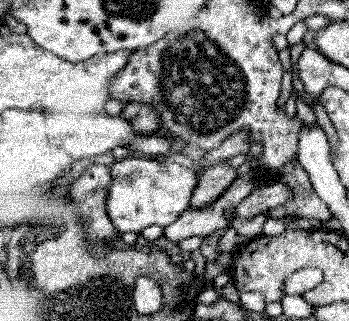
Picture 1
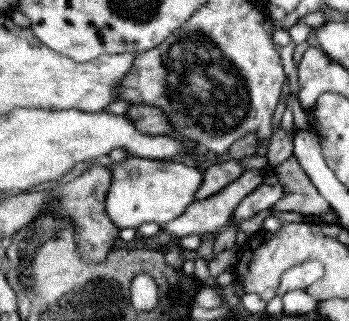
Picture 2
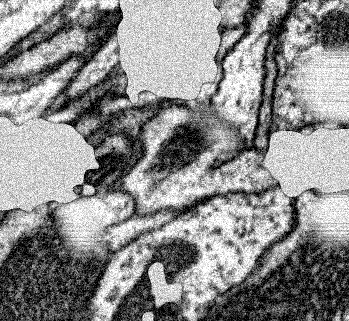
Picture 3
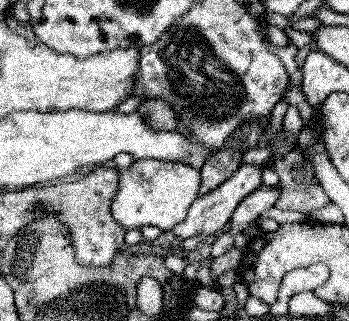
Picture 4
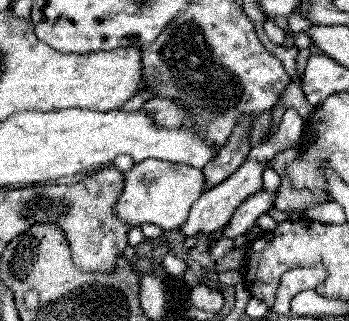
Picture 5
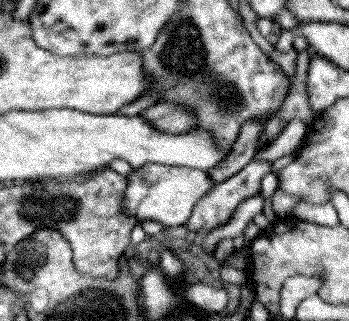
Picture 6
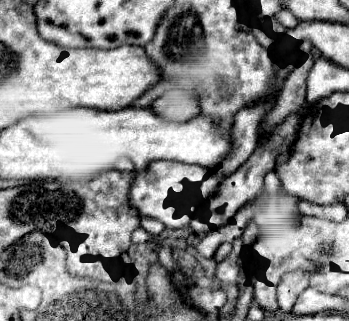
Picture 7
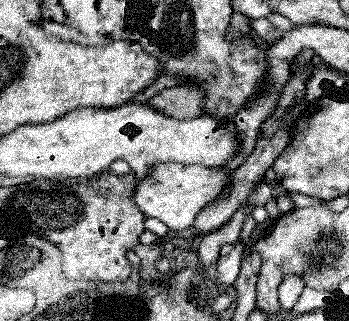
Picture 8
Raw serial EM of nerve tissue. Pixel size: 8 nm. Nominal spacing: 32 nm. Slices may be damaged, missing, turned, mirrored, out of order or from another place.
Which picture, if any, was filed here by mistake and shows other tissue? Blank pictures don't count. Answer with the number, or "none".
3

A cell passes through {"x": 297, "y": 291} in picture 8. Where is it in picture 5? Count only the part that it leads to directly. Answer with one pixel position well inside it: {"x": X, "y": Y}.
{"x": 294, "y": 282}

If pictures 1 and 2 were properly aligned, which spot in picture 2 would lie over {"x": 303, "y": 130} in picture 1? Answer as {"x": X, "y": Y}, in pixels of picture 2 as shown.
{"x": 298, "y": 135}

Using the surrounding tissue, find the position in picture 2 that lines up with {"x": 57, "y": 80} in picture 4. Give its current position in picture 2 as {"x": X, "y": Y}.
{"x": 59, "y": 79}

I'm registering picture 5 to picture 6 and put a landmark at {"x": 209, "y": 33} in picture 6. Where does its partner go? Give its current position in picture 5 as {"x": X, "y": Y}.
{"x": 212, "y": 31}

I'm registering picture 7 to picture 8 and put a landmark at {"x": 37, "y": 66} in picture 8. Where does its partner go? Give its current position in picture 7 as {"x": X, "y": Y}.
{"x": 36, "y": 65}

